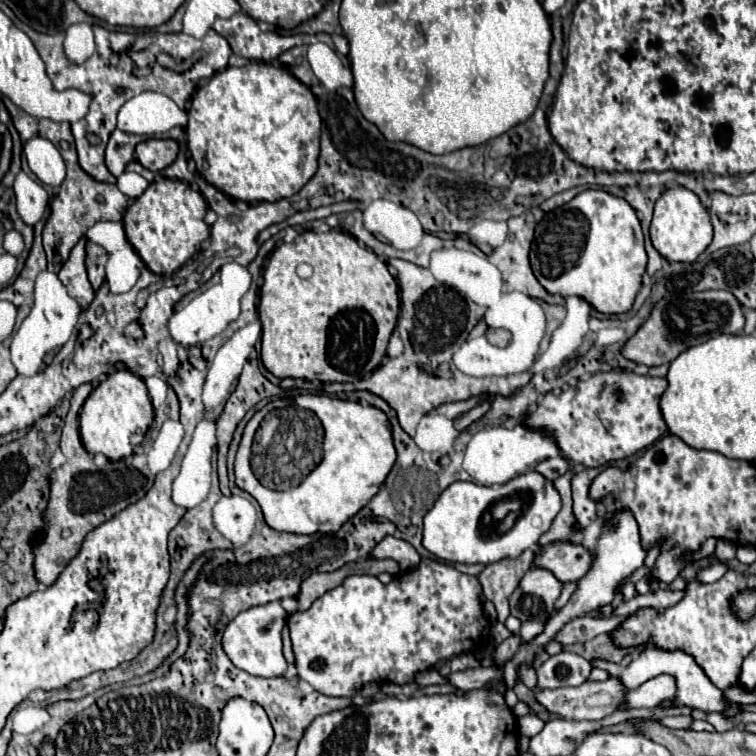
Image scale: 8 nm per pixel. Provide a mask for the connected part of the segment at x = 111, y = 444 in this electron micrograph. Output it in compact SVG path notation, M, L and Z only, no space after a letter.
M118 370L100 382L80 412L80 438L90 454L104 454L110 460L126 458L144 440L154 410L146 384L130 370Z

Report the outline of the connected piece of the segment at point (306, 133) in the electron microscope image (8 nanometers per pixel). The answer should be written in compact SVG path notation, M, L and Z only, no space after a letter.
M248 62L246 66L228 66L202 82L188 110L188 148L196 170L220 192L244 202L276 202L294 196L318 170L320 152L320 116L316 98L288 70L274 68L264 62Z

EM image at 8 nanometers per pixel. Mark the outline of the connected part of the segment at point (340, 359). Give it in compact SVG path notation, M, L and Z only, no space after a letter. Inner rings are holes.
M308 230L308 232L302 232L292 242L280 244L270 254L270 258L264 264L264 276L262 278L264 278L264 282L260 286L260 302L258 302L258 318L260 318L260 324L262 324L262 364L276 378L304 378L304 380L318 380L318 382L356 382L356 380L368 376L380 364L380 360L386 354L388 340L390 340L390 336L394 332L394 326L397 324L400 313L398 282L388 272L388 266L382 260L378 260L378 256L372 250L360 246L354 236L350 236L346 232L338 232L338 230L328 230L328 232L312 232L312 230ZM302 262L306 262L306 264L310 264L314 268L314 272L312 272L312 276L308 280L302 280L296 274L296 268Z

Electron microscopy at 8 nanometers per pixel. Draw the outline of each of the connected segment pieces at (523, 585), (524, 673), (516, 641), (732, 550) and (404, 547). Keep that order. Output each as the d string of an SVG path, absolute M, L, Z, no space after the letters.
M530 568L510 594L510 614L520 622L548 620L554 612L554 602L562 592L562 584L548 570Z
M520 666L518 668L518 676L520 676L520 680L530 688L530 690L540 690L538 686L536 686L536 672L534 672L534 668L532 666Z
M512 636L512 638L504 640L504 642L496 648L494 658L492 658L492 664L494 664L496 668L502 668L502 666L514 656L514 652L518 650L518 646L520 646L520 636Z
M720 540L718 546L716 546L716 552L714 556L720 560L720 562L728 562L736 556L736 544L730 542L730 540Z
M384 536L370 552L372 558L390 558L394 562L400 564L400 570L402 572L412 572L414 568L418 568L420 564L420 554L416 552L416 548L406 542L406 540L400 540L400 538L394 538L394 536Z

